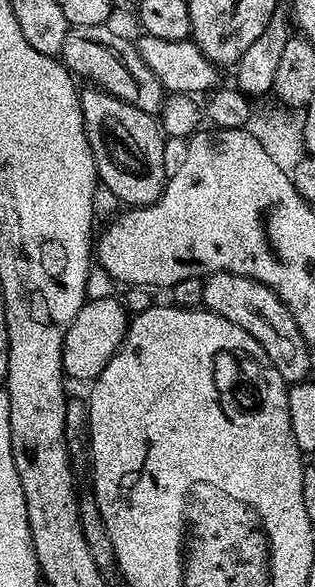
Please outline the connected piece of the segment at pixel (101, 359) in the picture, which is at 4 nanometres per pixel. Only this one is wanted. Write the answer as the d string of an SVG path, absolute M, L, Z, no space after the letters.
M115 296L106 299L94 299L93 301L85 300L82 308L78 311L78 315L74 315L74 323L70 323L70 331L66 331L66 339L62 343L62 363L64 364L64 376L76 381L95 382L101 371L110 363L110 359L124 344L124 336L128 333L130 324L130 313L124 310L124 305L120 301L116 301Z

